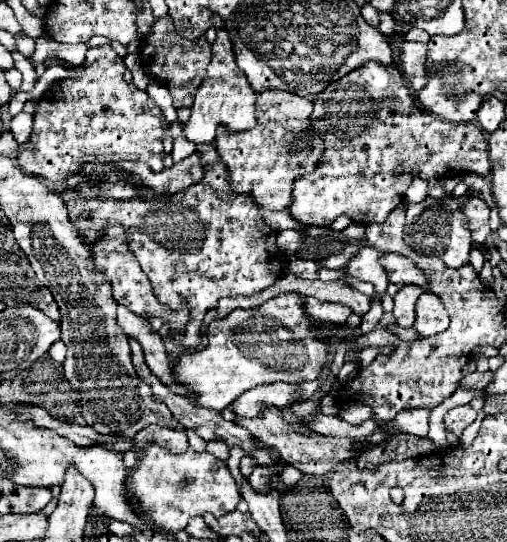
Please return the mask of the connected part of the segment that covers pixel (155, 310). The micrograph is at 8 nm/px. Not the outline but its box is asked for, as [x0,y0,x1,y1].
[90,227,186,329]

